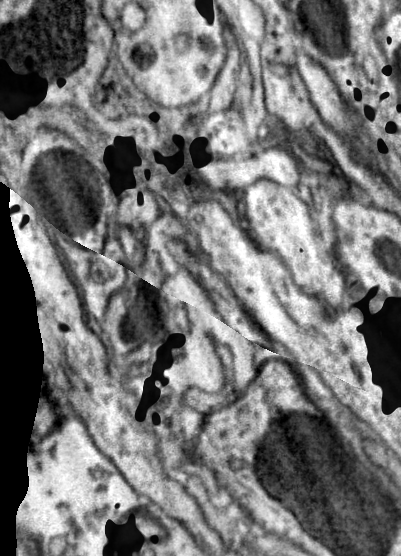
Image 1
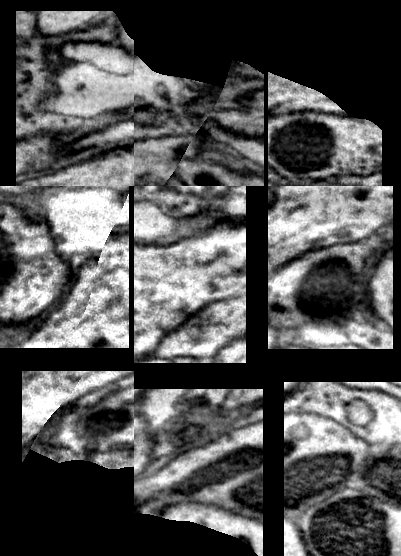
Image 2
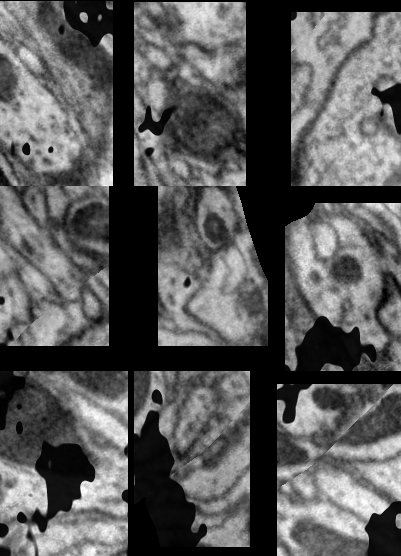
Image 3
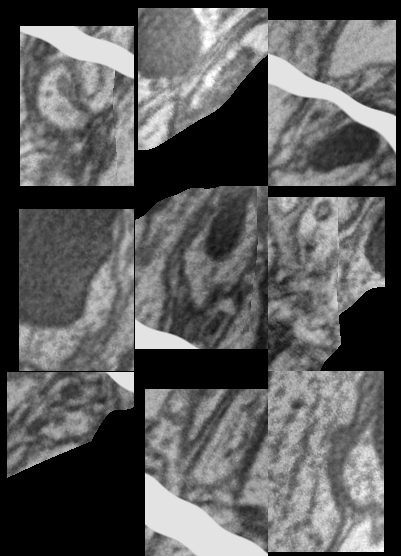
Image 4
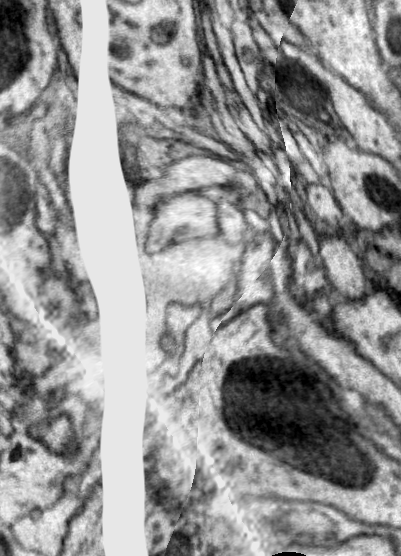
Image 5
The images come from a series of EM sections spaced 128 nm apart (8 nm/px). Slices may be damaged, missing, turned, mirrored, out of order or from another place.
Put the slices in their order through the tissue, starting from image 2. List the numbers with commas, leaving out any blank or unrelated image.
2, 4, 1, 5, 3

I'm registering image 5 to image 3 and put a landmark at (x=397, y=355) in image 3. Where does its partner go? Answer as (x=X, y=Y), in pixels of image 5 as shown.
(x=183, y=113)

